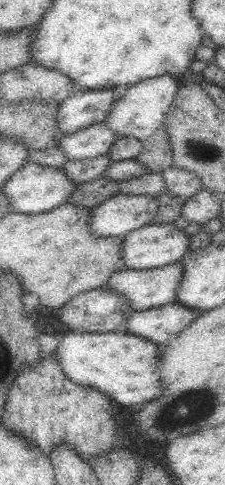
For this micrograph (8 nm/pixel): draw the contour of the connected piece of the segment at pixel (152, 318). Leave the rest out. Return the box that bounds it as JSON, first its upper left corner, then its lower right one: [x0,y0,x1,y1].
[120,302,202,345]

